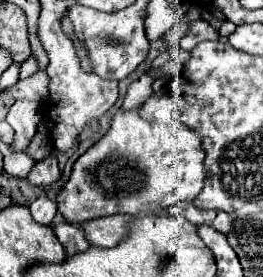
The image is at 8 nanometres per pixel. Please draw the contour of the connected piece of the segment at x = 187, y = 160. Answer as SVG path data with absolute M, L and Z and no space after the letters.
M138 109L116 111L112 117L112 125L108 133L92 145L84 155L78 157L74 163L72 175L64 189L58 195L58 211L64 215L68 223L84 223L98 217L108 215L148 215L160 209L166 209L180 201L192 201L204 187L204 149L202 149L202 135L188 129L180 121L148 121L142 119Z

